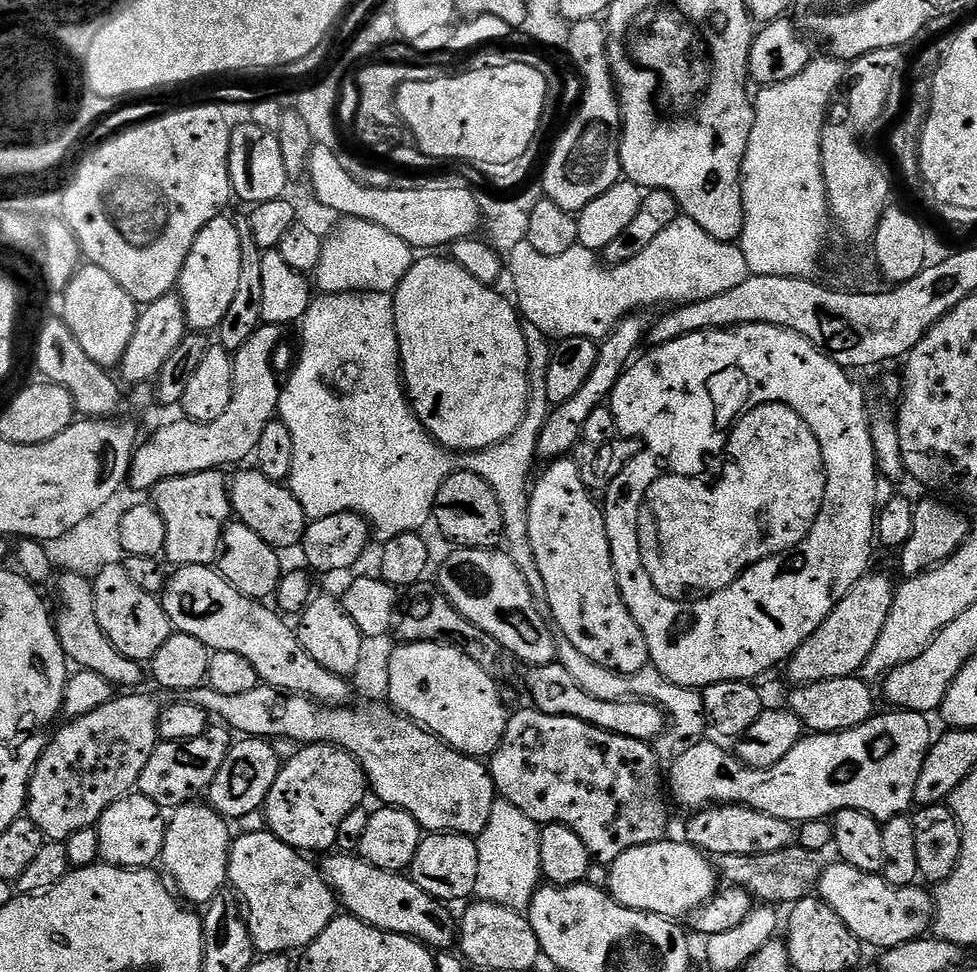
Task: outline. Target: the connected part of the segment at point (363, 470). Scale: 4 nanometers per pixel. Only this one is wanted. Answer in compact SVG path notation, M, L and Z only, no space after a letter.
M343 292L342 294L334 294L333 296L327 294L317 295L313 299L311 306L306 310L302 327L304 329L298 332L298 340L300 336L300 357L296 360L296 369L292 373L289 371L286 379L283 381L280 390L280 411L278 418L284 423L286 430L290 430L290 438L294 442L294 466L290 470L286 484L287 487L292 489L294 498L298 498L298 502L309 521L326 518L330 514L356 512L359 516L363 516L374 529L375 539L377 536L380 542L387 542L398 538L398 534L420 532L424 530L427 524L430 524L436 510L436 495L442 486L442 482L446 482L446 478L450 478L450 474L454 474L455 472L478 474L478 478L482 478L482 482L486 482L486 486L490 486L490 490L494 490L494 498L498 498L498 502L500 503L500 509L504 515L502 544L508 553L508 557L514 562L514 566L518 566L518 570L522 570L522 578L526 578L526 586L530 586L530 594L534 594L534 606L538 610L538 614L545 618L551 617L552 611L546 599L546 585L542 583L542 574L538 574L538 562L534 562L534 546L530 546L530 522L528 521L530 479L534 474L534 471L532 472L532 462L537 461L536 447L538 446L538 438L542 434L542 426L546 426L550 411L550 405L546 398L546 370L550 366L553 345L550 343L548 337L544 336L541 330L529 326L525 326L522 330L522 338L526 342L526 354L528 355L528 387L530 391L526 414L522 418L522 422L518 422L518 430L514 430L514 434L510 438L506 438L489 448L484 448L481 452L452 452L448 448L443 448L422 426L422 422L416 417L416 411L413 410L412 404L408 401L407 392L404 391L402 369L400 367L400 343L398 342L398 334L396 333L396 319L394 318L394 299L389 293Z

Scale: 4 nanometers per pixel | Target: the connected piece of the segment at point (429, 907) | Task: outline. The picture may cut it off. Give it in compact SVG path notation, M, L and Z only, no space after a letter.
M356 854L332 855L322 864L324 879L336 893L337 901L343 907L345 904L348 907L345 909L356 919L371 928L410 936L433 950L448 950L457 943L458 924L454 916L452 920L451 914L444 909L447 907L426 894L426 890L419 888L407 875L378 870L378 866L370 866Z

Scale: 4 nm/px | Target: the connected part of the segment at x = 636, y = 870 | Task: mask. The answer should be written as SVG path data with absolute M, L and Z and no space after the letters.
M672 839L634 846L634 850L626 850L622 858L614 861L608 868L607 891L612 899L630 910L669 918L687 917L688 913L712 899L718 891L718 872L713 861L691 844Z

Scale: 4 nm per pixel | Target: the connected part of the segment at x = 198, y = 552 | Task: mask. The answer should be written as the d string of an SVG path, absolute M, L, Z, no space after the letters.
M217 470L214 472L199 472L189 476L178 478L166 478L158 482L158 486L150 489L150 503L153 508L162 514L162 522L166 522L166 546L162 553L163 559L169 560L176 568L186 566L212 566L217 563L220 555L220 539L224 533L224 527L233 519L232 497L230 495L230 484L225 473Z

